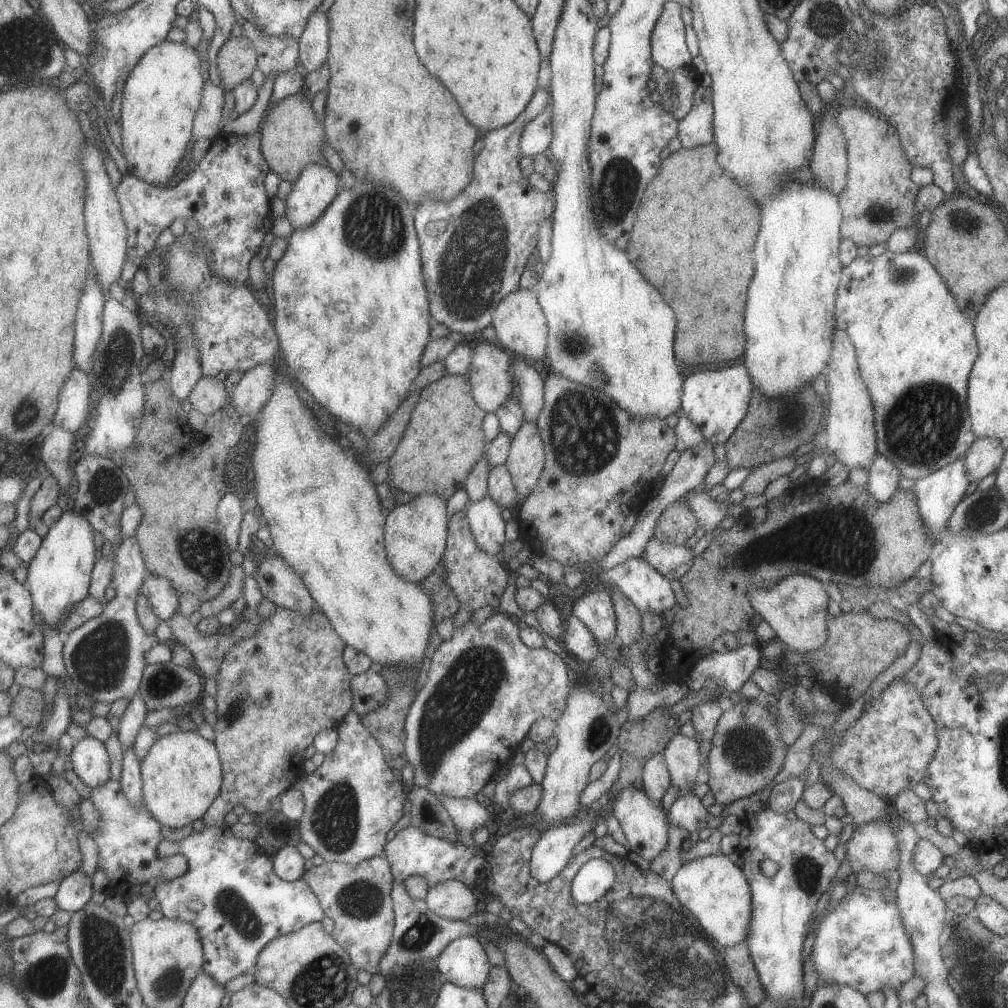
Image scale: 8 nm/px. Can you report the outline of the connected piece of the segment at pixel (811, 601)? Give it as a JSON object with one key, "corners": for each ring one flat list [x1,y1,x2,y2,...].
{"corners":[[795,573,782,578,769,590,749,587,746,596,751,608,767,622,774,632,774,639,779,641,783,648,803,654,823,646,828,635,826,622,829,614,826,606,829,598,825,586,816,578]]}

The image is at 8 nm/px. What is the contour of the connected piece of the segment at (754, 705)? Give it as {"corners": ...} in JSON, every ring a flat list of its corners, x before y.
{"corners":[[753,700,747,704,731,704,727,711,722,711,714,728,711,748,707,755,707,780,710,791,714,796,714,802,720,804,724,809,737,809,739,804,745,801,755,792,765,788,771,779,781,770,783,757,787,747,781,740,776,719,765,709,765,706]]}

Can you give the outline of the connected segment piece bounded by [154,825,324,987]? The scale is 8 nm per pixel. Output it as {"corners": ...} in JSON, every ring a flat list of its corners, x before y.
{"corners":[[225,825,205,827,201,832,192,832,179,842,161,839,156,852,159,856,181,855,186,860,186,871,183,874,155,883,154,897,158,900,163,917,187,921,195,927,202,941,202,972,222,987,231,978,253,974,257,955,270,940,299,930,310,922,323,920,323,909,302,878,281,880,274,873,271,856,253,841,235,838]]}

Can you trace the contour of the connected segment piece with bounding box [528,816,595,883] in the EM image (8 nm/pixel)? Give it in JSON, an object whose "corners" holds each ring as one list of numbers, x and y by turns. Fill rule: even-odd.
{"corners":[[595,817,585,820,573,819,559,825,549,826,531,845,529,876,537,883,549,882,567,864,573,846,579,842,595,823]]}

